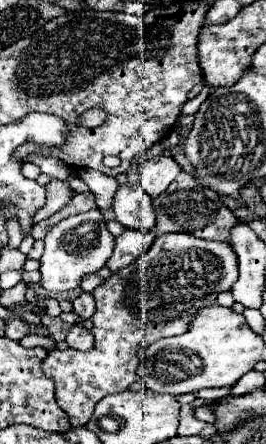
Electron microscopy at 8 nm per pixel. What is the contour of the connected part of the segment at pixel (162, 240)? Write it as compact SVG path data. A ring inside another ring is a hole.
M169 232L155 238L153 246L143 252L133 264L113 272L99 288L93 290L95 314L93 314L93 334L95 348L91 352L49 352L43 370L55 380L55 398L61 410L67 412L71 426L85 426L93 414L95 404L115 392L127 390L133 382L141 380L137 374L141 352L147 344L157 342L167 336L179 336L189 330L191 320L201 308L211 306L219 292L231 290L237 282L237 254L227 242L205 240L185 232Z

